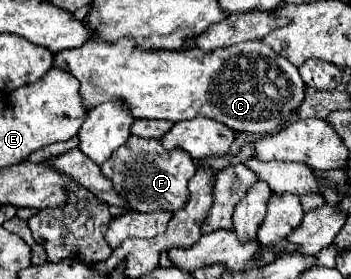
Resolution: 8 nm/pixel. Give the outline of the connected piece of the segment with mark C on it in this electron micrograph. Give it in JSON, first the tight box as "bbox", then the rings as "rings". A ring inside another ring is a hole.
{"bbox":[54,39,306,135],"rings":[[[128,39],[114,43],[86,41],[82,47],[56,53],[54,67],[80,81],[80,97],[88,111],[108,101],[122,101],[134,119],[168,119],[176,123],[202,115],[234,131],[262,135],[288,125],[306,91],[298,67],[272,53],[260,39],[216,49],[216,53],[200,53],[196,47],[188,49],[188,53],[140,51]]]}

